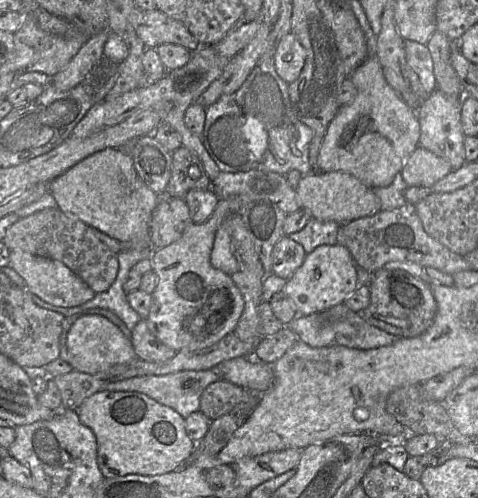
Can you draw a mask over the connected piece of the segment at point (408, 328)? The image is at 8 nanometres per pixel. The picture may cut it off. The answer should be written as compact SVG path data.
M381 268L369 280L370 302L361 312L369 324L396 336L413 338L424 333L433 323L437 303L431 286L423 279L398 269Z

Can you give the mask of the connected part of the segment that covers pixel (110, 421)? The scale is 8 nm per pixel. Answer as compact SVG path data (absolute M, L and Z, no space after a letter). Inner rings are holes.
M100 390L85 399L77 410L80 422L90 428L97 443L97 463L105 478L130 474L161 475L180 469L191 462L195 443L188 437L185 420L172 408L162 405L138 391Z

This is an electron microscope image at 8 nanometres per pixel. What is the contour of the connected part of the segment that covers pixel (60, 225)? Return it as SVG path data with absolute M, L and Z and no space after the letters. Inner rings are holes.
M48 208L20 218L6 231L3 243L8 249L21 249L33 255L57 260L79 276L95 293L106 291L118 274L119 261L93 232L96 229L59 208Z

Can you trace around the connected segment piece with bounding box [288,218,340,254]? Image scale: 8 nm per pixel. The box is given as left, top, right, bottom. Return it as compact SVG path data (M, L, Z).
M312 218L303 229L291 233L288 237L301 244L306 254L309 254L318 246L336 244L339 226L334 221Z

